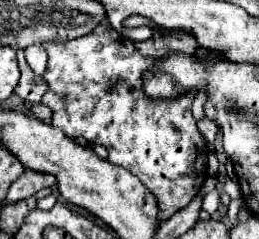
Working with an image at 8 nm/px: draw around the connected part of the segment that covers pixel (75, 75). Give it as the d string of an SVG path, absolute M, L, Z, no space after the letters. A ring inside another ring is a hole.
M109 24L97 26L91 34L67 40L67 42L47 42L43 48L47 50L47 70L43 74L49 90L43 96L45 106L53 106L53 126L63 130L69 138L85 138L87 142L101 144L109 152L109 162L127 168L135 174L157 198L159 218L167 220L181 208L185 208L191 198L201 190L205 182L205 164L207 154L205 148L199 148L199 140L203 138L197 130L197 124L191 116L191 102L195 94L187 94L187 98L179 98L179 102L147 102L143 98L143 88L139 86L139 74L147 70L147 62L151 58L143 58L131 50L131 42L117 44L117 32L111 30Z

